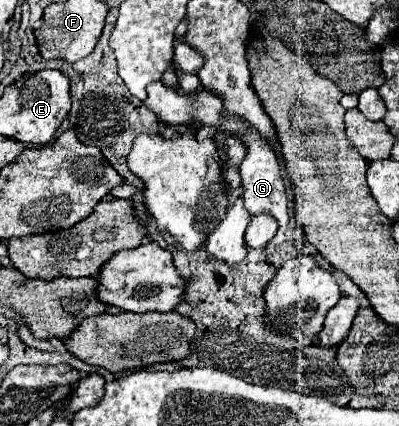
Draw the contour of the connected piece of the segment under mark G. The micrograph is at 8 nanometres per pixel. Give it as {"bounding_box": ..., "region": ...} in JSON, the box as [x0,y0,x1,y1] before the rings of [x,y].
{"bounding_box":[238,142,288,256],"region":[[[248,142],[246,146],[246,156],[238,168],[240,178],[242,178],[242,200],[244,200],[244,208],[252,214],[270,214],[272,218],[276,218],[278,222],[278,232],[272,238],[272,242],[266,246],[266,254],[272,256],[280,244],[286,242],[286,228],[288,228],[288,194],[286,194],[286,184],[282,178],[282,170],[280,170],[280,162],[276,160],[276,154],[272,154],[272,148],[268,148],[268,144],[262,142]]]}

